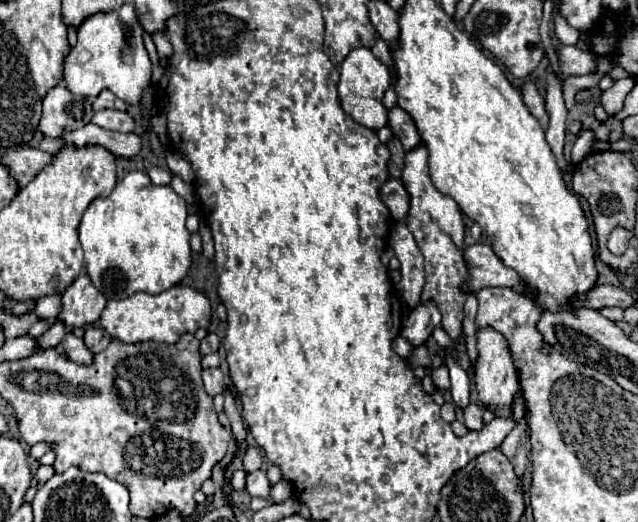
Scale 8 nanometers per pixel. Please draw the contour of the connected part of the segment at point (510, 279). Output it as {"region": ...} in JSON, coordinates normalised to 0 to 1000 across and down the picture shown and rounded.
{"region":[[[746,466],[740,473],[727,477],[727,496],[734,504],[734,519],[737,519],[737,534],[730,542],[734,557],[749,557],[759,550],[799,550],[809,554],[818,534],[815,527],[793,511],[781,489],[774,485],[774,477],[762,466]]]}

